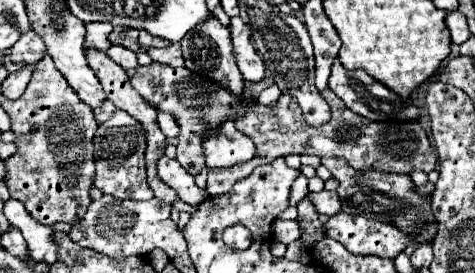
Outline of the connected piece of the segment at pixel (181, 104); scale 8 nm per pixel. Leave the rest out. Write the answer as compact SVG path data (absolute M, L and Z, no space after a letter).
M152 62L148 66L138 66L134 70L128 70L128 76L132 80L134 90L150 104L154 104L156 110L174 114L180 128L180 134L176 138L176 150L178 150L176 160L194 176L204 168L204 150L202 150L204 136L218 134L218 126L222 126L226 118L238 120L256 104L254 98L248 98L248 94L242 94L242 98L234 98L228 94L226 86L214 86L214 82L210 82L200 74L194 74L188 68L172 68L160 62Z

